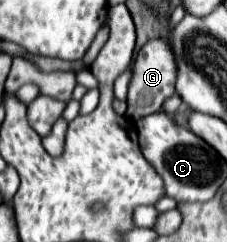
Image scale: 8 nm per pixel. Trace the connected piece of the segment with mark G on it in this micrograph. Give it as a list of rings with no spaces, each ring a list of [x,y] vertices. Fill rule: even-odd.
[[[153,39],[141,47],[131,67],[131,81],[127,93],[127,117],[137,121],[139,117],[157,113],[167,97],[175,93],[175,57],[167,39]]]

